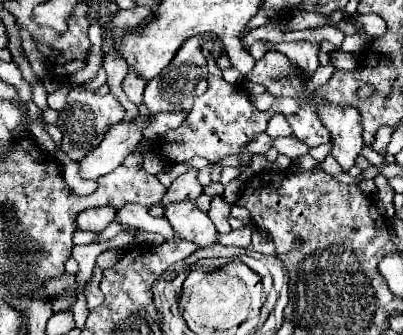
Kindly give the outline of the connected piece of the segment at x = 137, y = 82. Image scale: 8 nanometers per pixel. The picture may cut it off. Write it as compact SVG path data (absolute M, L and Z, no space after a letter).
M129 70L129 74L125 76L123 80L123 90L127 94L127 98L133 102L133 104L141 104L143 100L143 90L145 90L145 78L141 78L135 70Z

